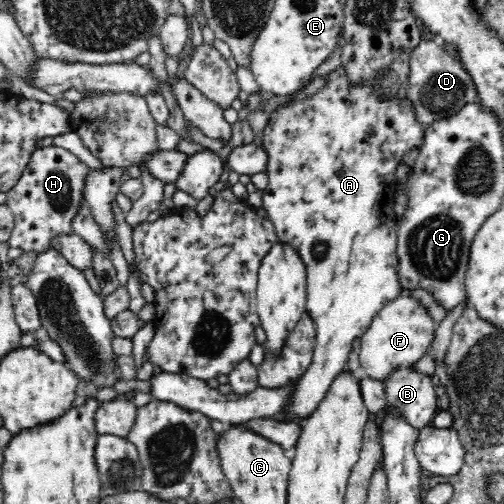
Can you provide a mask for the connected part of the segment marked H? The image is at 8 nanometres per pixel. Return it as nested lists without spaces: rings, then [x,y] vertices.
[[[46,146],[34,150],[26,163],[18,182],[7,190],[6,204],[15,214],[15,225],[11,232],[10,246],[22,247],[24,252],[44,252],[51,246],[51,238],[58,233],[72,233],[71,222],[83,200],[83,176],[86,164],[70,150],[56,146]]]

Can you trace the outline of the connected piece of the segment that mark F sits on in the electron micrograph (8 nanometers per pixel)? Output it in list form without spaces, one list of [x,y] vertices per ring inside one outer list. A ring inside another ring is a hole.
[[[409,290],[404,291],[382,307],[361,336],[358,350],[360,365],[368,376],[378,380],[382,380],[394,367],[413,365],[434,342],[436,328],[427,306]]]

